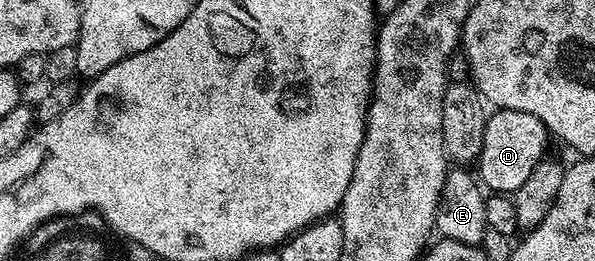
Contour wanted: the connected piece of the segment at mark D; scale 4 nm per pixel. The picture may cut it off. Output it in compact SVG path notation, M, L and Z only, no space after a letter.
M502 108L494 111L483 134L483 150L479 161L480 183L493 194L512 194L519 190L519 186L527 182L531 170L535 170L540 160L546 159L545 143L548 140L551 140L550 133L539 118L519 110Z

